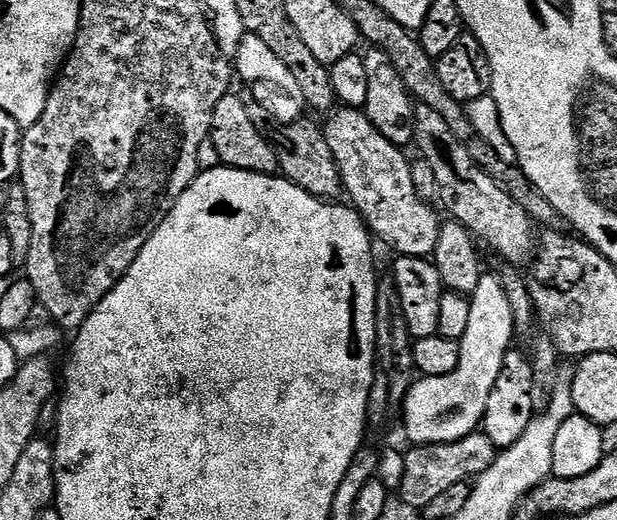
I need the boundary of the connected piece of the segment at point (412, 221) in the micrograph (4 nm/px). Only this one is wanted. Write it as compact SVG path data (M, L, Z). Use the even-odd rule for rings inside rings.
M339 106L324 123L328 149L332 149L332 157L338 166L338 172L342 178L342 186L345 194L350 194L349 202L355 211L366 220L367 228L375 236L378 235L384 242L390 243L390 247L399 256L416 255L419 257L433 256L436 249L436 237L440 237L442 223L438 215L433 211L431 204L421 199L416 193L416 185L412 185L412 173L410 172L411 160L406 160L407 152L403 148L392 145L388 137L384 137L376 129L376 125L370 123L365 110L356 107Z

